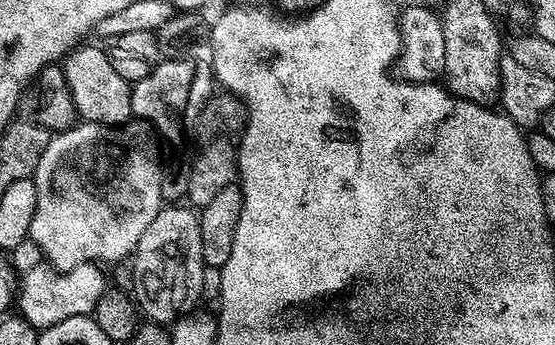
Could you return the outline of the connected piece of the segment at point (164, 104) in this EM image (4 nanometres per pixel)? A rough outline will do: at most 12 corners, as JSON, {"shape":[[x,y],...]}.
{"shape":[[166,58],[130,110],[170,144],[216,88],[205,59]]}

